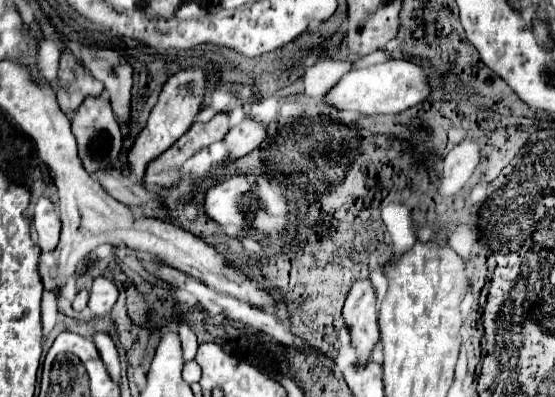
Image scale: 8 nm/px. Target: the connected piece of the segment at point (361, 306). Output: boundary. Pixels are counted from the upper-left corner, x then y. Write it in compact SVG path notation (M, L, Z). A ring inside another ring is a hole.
M361 279L349 291L343 307L343 321L351 333L351 345L357 351L357 367L365 367L379 341L377 303L369 279Z

